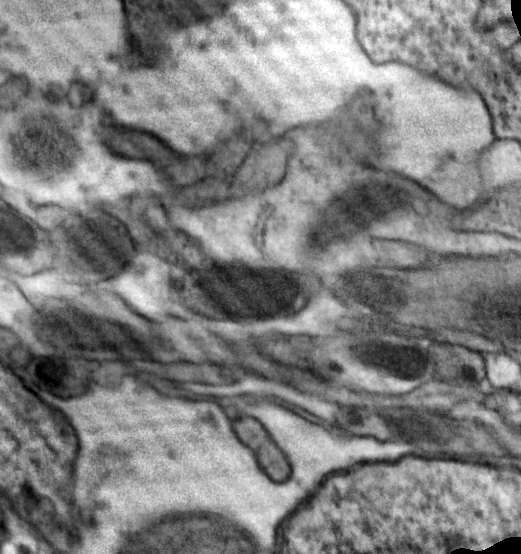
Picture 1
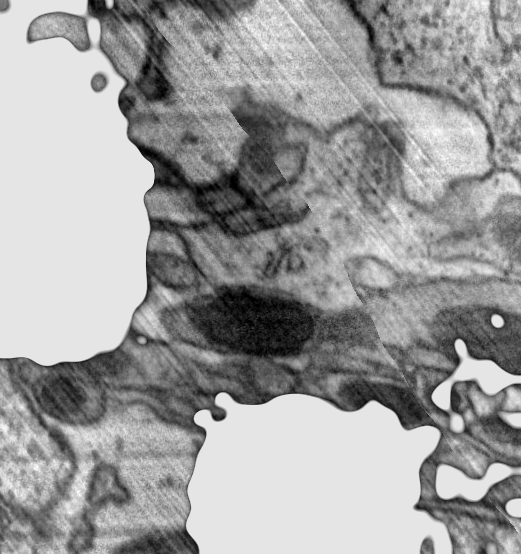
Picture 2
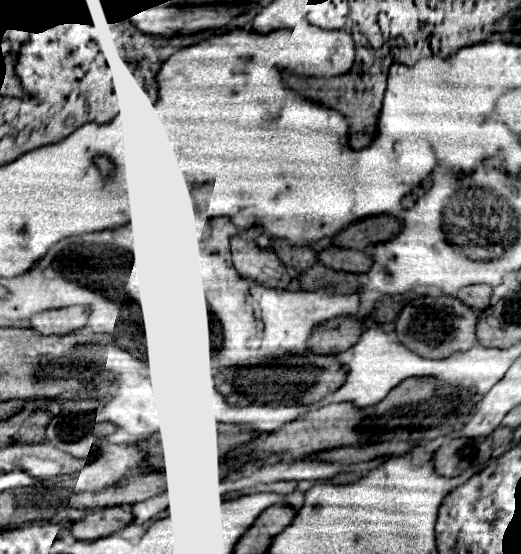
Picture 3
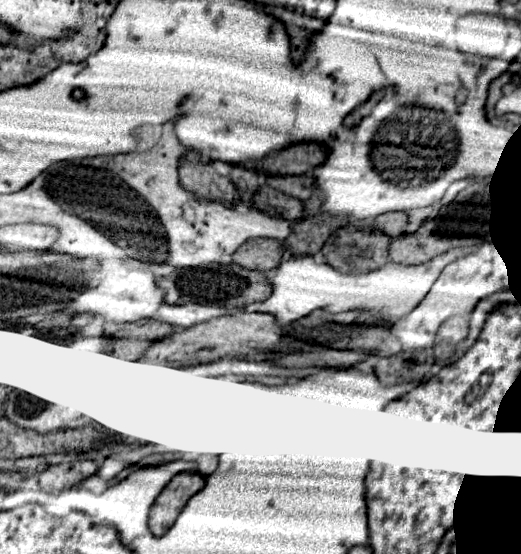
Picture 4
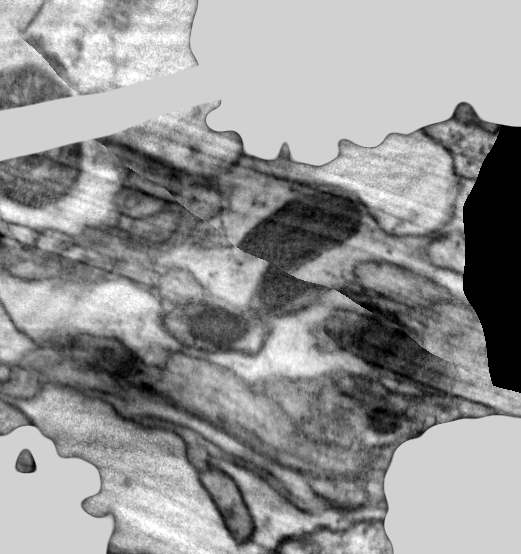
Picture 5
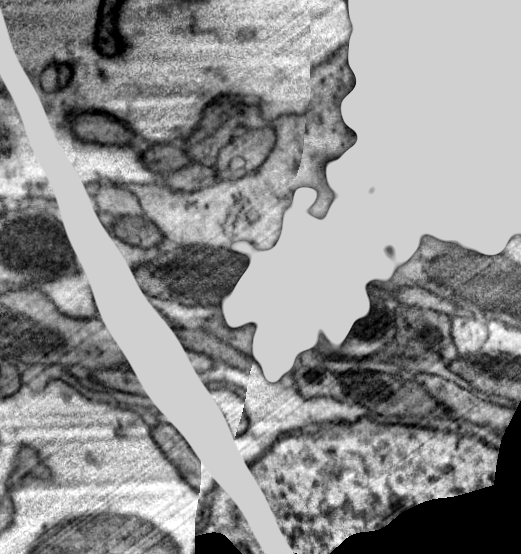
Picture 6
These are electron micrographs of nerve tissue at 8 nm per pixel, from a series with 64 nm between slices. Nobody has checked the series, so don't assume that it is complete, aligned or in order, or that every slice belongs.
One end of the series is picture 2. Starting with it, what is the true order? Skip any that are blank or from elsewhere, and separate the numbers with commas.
2, 6, 1, 3, 4, 5

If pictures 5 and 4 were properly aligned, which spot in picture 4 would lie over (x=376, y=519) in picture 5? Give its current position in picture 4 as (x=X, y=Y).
(x=22, y=504)

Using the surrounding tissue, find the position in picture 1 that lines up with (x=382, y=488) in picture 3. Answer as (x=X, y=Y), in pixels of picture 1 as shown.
(x=140, y=405)

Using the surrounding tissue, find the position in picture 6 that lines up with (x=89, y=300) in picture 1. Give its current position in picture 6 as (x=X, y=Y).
(x=22, y=299)

